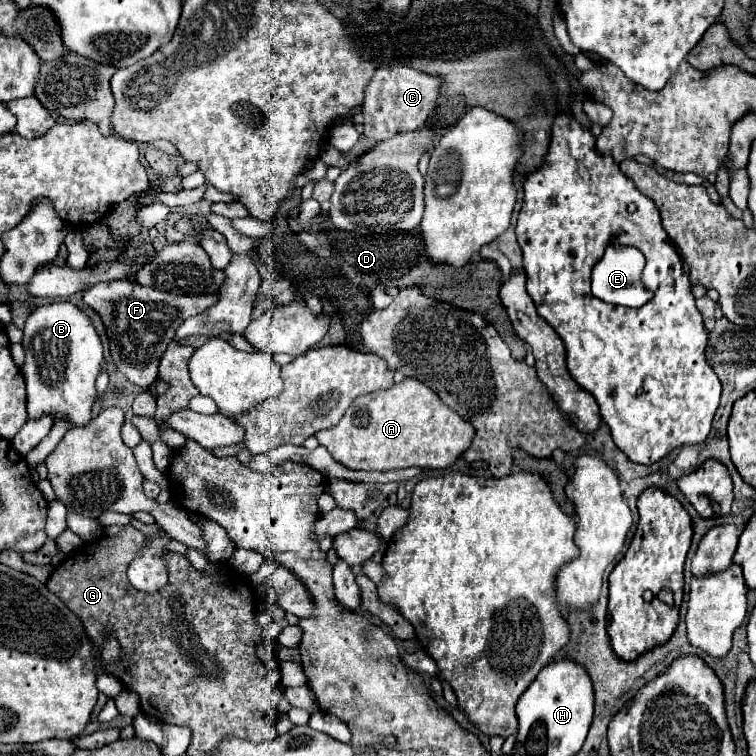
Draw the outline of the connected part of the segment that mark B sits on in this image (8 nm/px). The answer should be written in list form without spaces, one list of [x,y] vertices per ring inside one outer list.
[[[55,302],[47,306],[39,306],[25,322],[23,330],[23,346],[25,346],[25,366],[23,376],[27,382],[27,412],[31,418],[51,416],[53,420],[65,418],[71,426],[87,426],[93,420],[93,404],[97,400],[95,380],[103,368],[103,346],[89,318],[69,302]]]

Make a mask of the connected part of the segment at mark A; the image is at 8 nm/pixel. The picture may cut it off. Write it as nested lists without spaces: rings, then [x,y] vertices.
[[[407,378],[389,390],[355,398],[339,424],[315,434],[317,442],[349,470],[391,468],[447,468],[473,440],[473,426],[457,412],[443,406],[439,396],[425,384]]]

